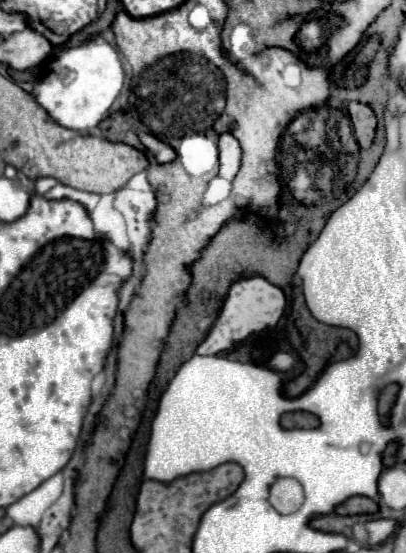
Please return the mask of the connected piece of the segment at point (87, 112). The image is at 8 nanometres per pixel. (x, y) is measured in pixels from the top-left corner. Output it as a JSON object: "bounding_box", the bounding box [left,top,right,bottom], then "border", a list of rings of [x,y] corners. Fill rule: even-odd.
{"bounding_box":[35,33,125,131],"border":[[[97,33],[89,35],[81,45],[65,49],[51,59],[47,75],[37,83],[35,99],[59,125],[75,131],[89,131],[107,115],[123,89],[123,79],[125,67],[117,47]]]}

